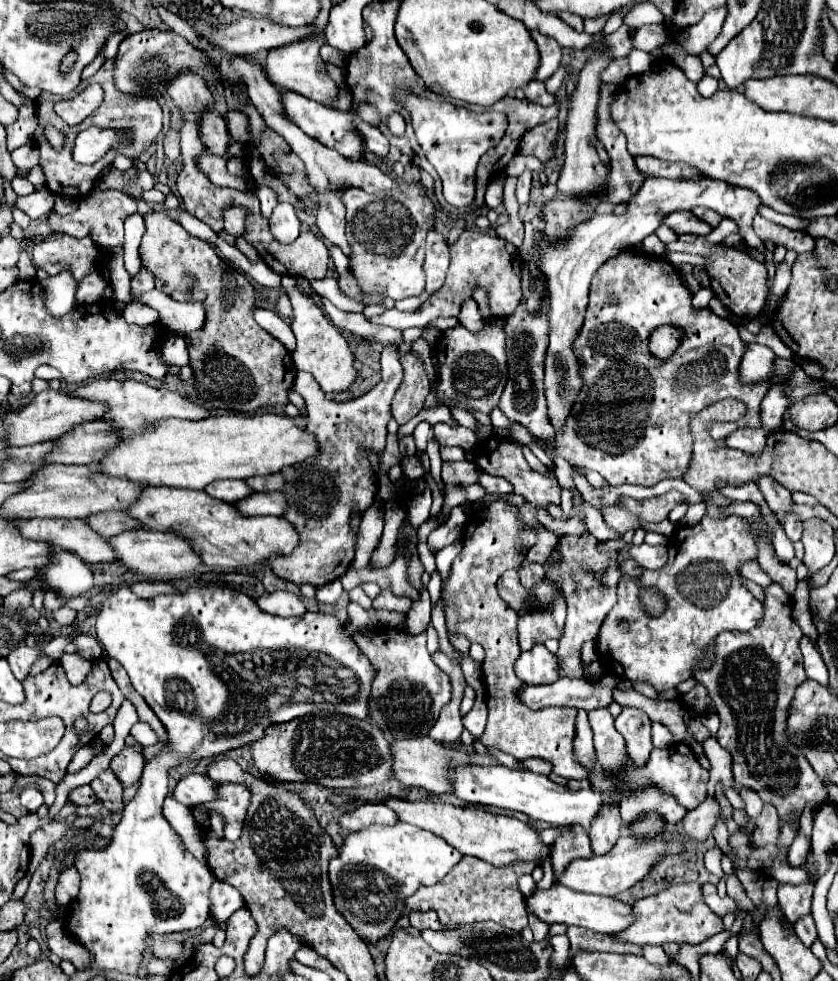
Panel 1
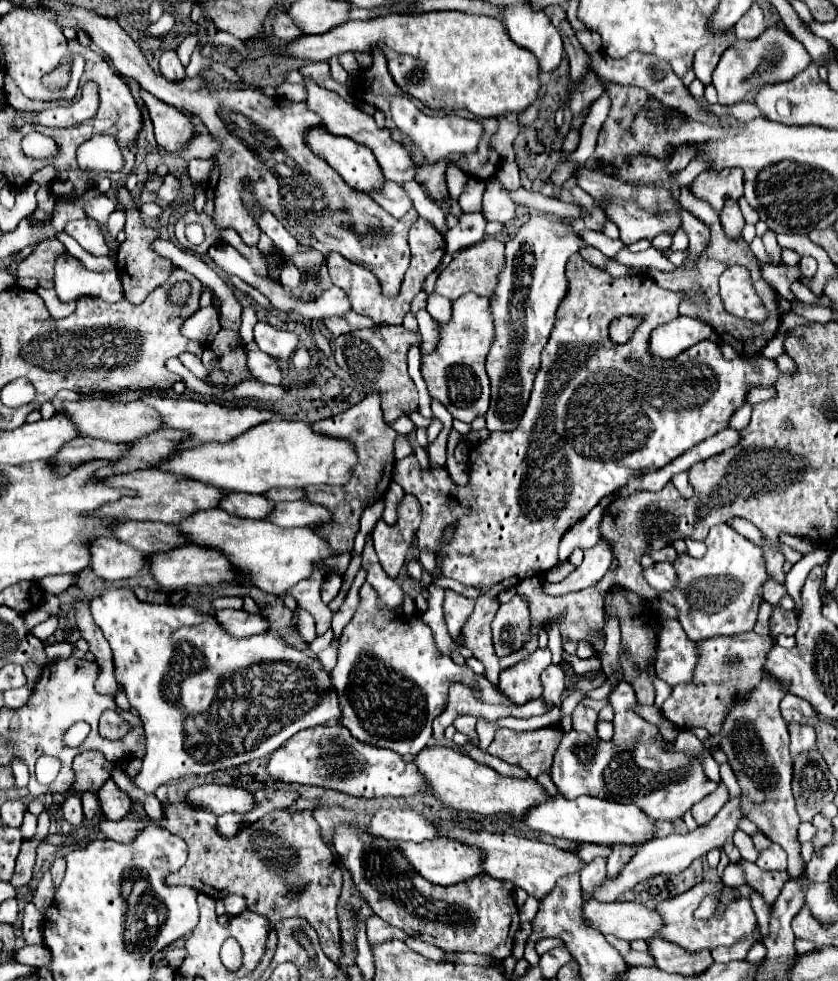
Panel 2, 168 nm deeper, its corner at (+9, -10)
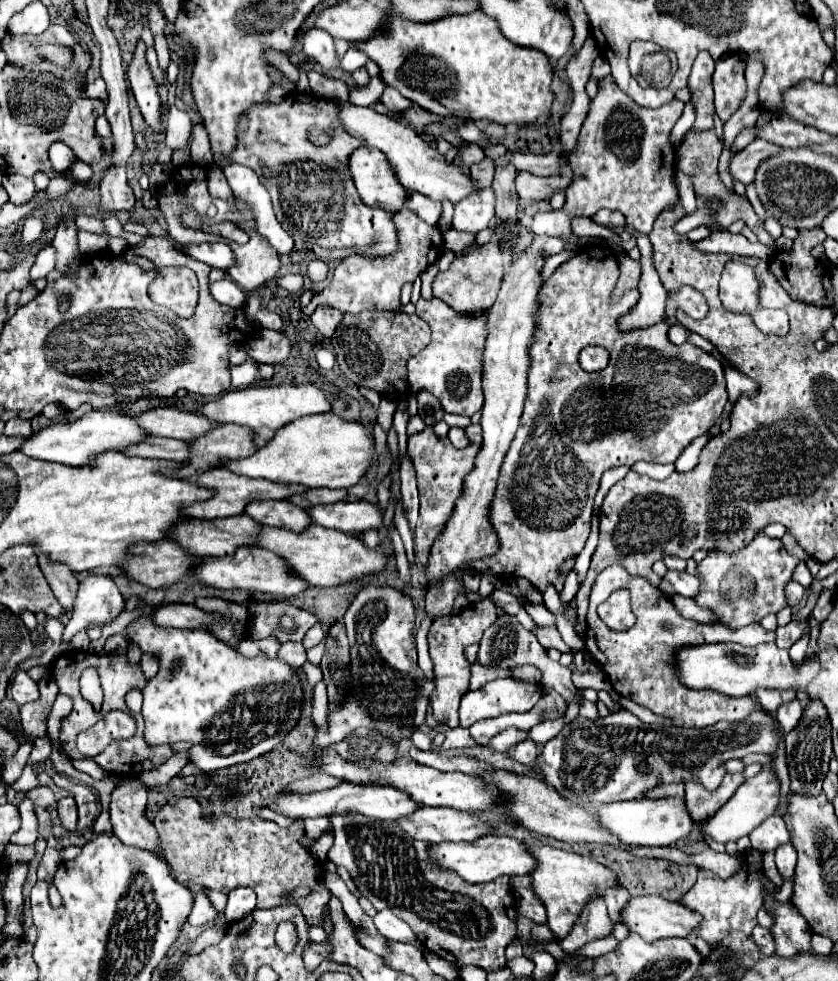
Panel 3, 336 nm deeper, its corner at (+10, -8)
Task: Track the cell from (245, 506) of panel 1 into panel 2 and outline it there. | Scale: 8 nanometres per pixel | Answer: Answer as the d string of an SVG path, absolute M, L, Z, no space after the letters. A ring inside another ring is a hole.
M286 501L286 503L276 503L272 515L268 515L266 519L280 527L306 527L330 521L330 513L324 507L306 501L292 501L292 503Z

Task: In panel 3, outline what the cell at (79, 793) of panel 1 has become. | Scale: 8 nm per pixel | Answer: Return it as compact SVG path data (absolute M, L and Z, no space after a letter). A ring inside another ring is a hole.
M71 795L57 801L57 813L59 813L59 821L61 821L63 829L67 833L73 833L77 829L77 805Z

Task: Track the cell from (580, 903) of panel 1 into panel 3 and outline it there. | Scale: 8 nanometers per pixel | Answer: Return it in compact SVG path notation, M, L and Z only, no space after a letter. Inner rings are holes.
M647 895L635 897L623 909L623 923L629 931L639 933L645 941L665 937L689 937L699 925L699 915L679 901Z

